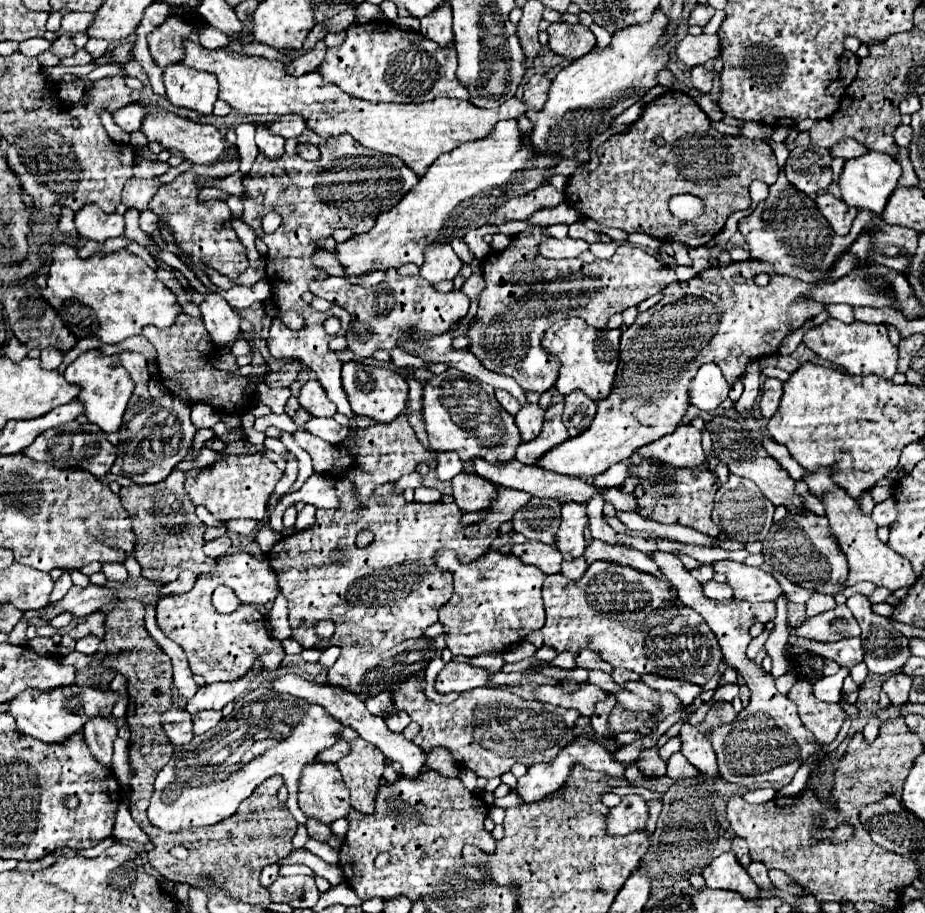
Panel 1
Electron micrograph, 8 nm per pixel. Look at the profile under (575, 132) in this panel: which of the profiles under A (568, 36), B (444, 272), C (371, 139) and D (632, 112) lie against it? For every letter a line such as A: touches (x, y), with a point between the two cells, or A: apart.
A: touches (584, 55)
B: touches (428, 246)
C: touches (476, 140)
D: touches (621, 113)

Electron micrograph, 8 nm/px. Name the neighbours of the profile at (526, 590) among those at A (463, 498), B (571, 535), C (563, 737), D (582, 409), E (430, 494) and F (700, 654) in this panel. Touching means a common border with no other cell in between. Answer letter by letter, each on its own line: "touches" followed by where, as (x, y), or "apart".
A: apart
B: apart
C: apart
D: apart
E: apart
F: touches (543, 602)

